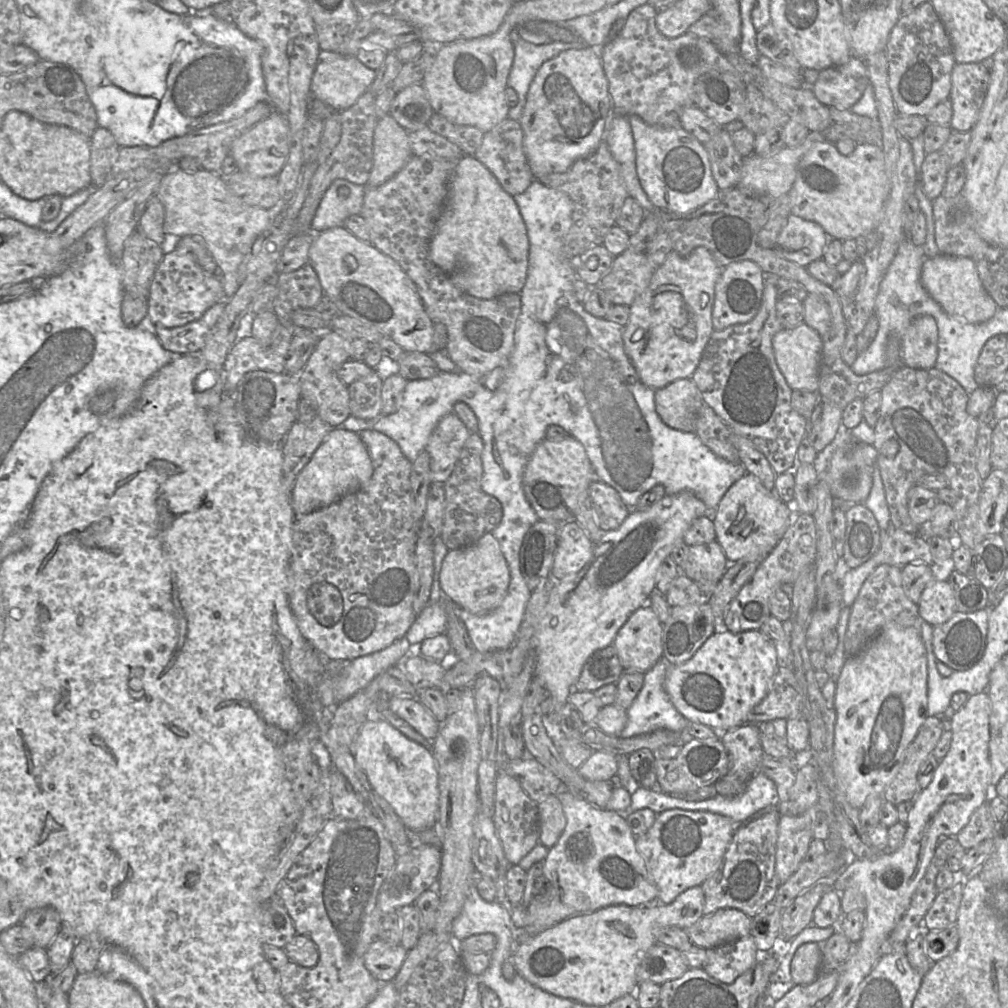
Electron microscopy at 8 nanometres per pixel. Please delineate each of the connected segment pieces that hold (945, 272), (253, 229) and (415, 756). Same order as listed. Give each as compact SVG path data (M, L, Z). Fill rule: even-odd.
M939 253L926 257L920 280L930 296L951 316L971 324L983 323L993 317L999 307L984 288L974 261L963 256Z
M179 167L166 172L156 196L165 210L164 233L203 240L222 272L226 298L237 291L241 282L240 265L250 254L254 241L282 212L245 204L231 192L224 178L201 167L195 172L186 172Z
M372 719L360 729L353 753L373 790L391 805L409 831L420 832L438 824L438 768L430 749L408 738L386 720Z

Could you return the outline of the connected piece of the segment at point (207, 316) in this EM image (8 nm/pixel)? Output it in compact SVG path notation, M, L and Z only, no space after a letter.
M225 300L220 301L207 309L197 320L183 326L165 327L154 323L156 336L161 345L174 355L198 353L206 342L206 338L222 314Z

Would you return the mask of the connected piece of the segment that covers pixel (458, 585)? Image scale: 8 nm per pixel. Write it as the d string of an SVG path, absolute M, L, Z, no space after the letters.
M492 533L477 542L447 552L441 566L440 585L443 595L464 610L475 615L486 615L503 602L510 584L510 570L500 543Z

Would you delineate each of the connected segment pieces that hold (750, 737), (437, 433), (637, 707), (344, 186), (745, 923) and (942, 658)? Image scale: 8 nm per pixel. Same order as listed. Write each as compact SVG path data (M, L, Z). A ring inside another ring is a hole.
M746 723L719 733L730 759L729 770L716 783L718 795L739 795L760 770L765 753L760 743L758 724Z
M455 412L439 421L426 446L432 483L444 483L450 477L469 436L470 431Z
M662 658L645 673L643 687L632 705L627 709L627 723L619 737L631 738L651 733L658 729L667 729L679 734L683 741L687 739L685 730L689 721L675 708L664 688L666 673L669 667L670 665Z
M336 179L324 193L312 219L310 230L321 233L327 229L344 226L351 215L361 215L366 185Z
M720 909L683 930L694 945L709 949L749 936L750 920L739 910Z
M989 609L973 613L956 612L948 621L933 627L933 652L937 660L953 671L965 671L973 667L986 649Z

